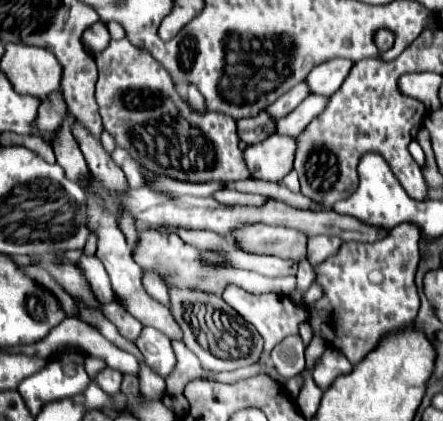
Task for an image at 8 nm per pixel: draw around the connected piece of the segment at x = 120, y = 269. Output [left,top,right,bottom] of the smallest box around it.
[87,193,181,339]

